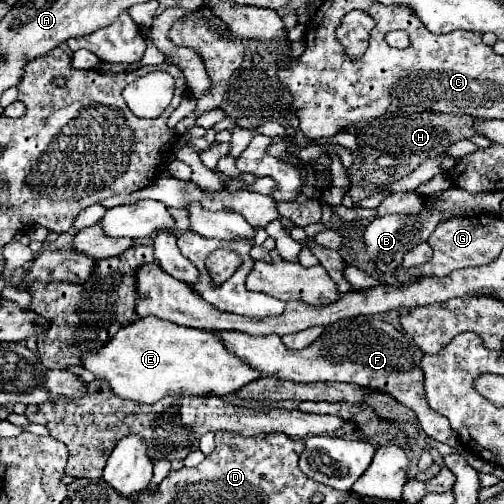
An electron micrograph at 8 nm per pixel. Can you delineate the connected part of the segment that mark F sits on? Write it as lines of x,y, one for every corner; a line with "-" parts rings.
367,316
339,320
325,326
325,332
303,350
291,350
283,346
279,336
249,336
243,332
219,332
227,350
245,360
251,368
261,370
263,376
285,378
291,382
349,382
357,386
369,386
391,394
397,402
411,408
417,414
421,428
437,442
449,446
459,446
455,430
441,414
431,414
431,410
415,410
415,402
423,400
423,372
419,362
423,352
411,342
411,338
397,332
391,324
381,320
369,320

